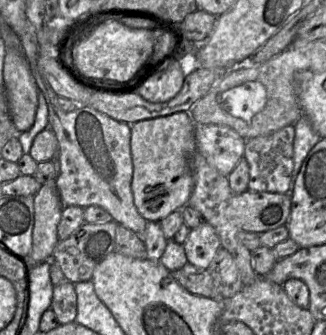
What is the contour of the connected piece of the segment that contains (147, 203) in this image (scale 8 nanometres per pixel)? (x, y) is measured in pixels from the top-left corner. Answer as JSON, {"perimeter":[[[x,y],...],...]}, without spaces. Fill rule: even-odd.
{"perimeter":[[[176,112],[131,125],[131,190],[138,212],[148,222],[160,222],[188,203],[194,186],[191,159],[197,151],[195,126],[190,112]]]}

